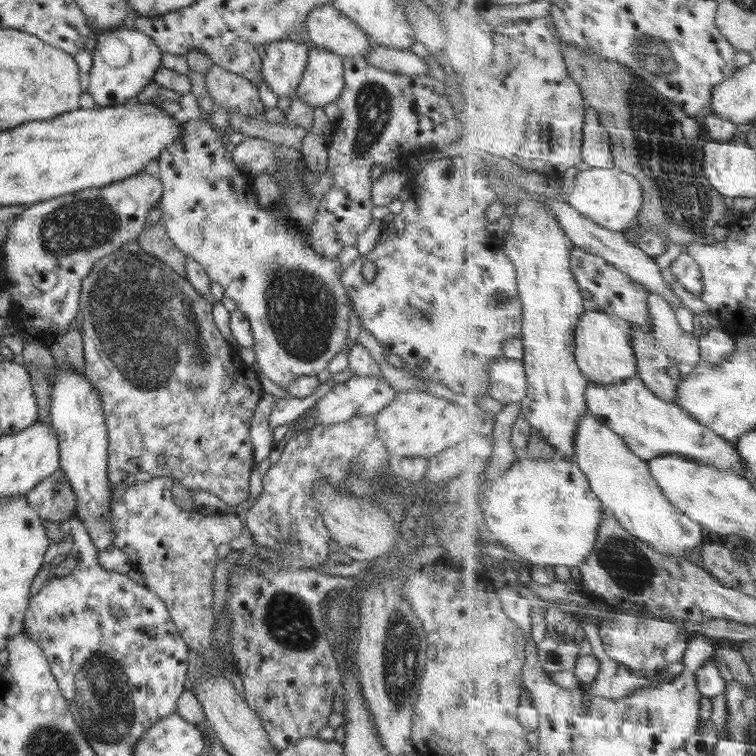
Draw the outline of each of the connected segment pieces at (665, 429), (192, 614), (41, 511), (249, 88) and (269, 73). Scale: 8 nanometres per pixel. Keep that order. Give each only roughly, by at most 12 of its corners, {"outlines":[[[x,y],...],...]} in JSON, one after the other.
{"outlines":[[[642,377],[591,382],[590,412],[640,458],[745,477],[735,443]],[[170,477],[128,486],[113,545],[170,611],[189,658],[212,644],[218,547],[235,512],[174,504]],[[62,469],[24,495],[40,517],[68,521],[76,493]],[[214,64],[205,78],[218,106],[250,117],[266,106],[250,80]],[[266,44],[262,76],[278,96],[293,98],[310,44]]]}

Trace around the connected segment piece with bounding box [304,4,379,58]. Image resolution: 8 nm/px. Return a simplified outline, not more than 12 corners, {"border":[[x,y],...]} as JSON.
{"border":[[330,4],[304,24],[310,44],[340,58],[366,57],[379,45]]}

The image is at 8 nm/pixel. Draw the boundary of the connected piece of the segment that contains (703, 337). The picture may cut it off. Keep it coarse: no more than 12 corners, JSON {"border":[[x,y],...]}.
{"border":[[714,327],[700,333],[704,361],[732,360],[737,340]]}

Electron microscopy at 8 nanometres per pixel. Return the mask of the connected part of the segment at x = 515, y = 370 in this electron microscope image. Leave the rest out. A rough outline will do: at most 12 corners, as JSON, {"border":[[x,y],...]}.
{"border":[[525,359],[490,364],[491,397],[520,403],[530,392]]}

